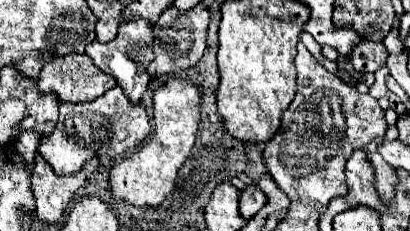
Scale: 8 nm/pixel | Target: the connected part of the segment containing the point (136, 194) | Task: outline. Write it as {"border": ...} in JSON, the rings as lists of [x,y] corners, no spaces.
{"border":[[[169,79],[155,91],[151,135],[137,153],[123,157],[109,171],[109,187],[115,199],[123,199],[133,207],[143,209],[157,207],[173,191],[177,171],[189,157],[189,151],[195,143],[199,125],[199,95],[201,89],[183,79]]]}

